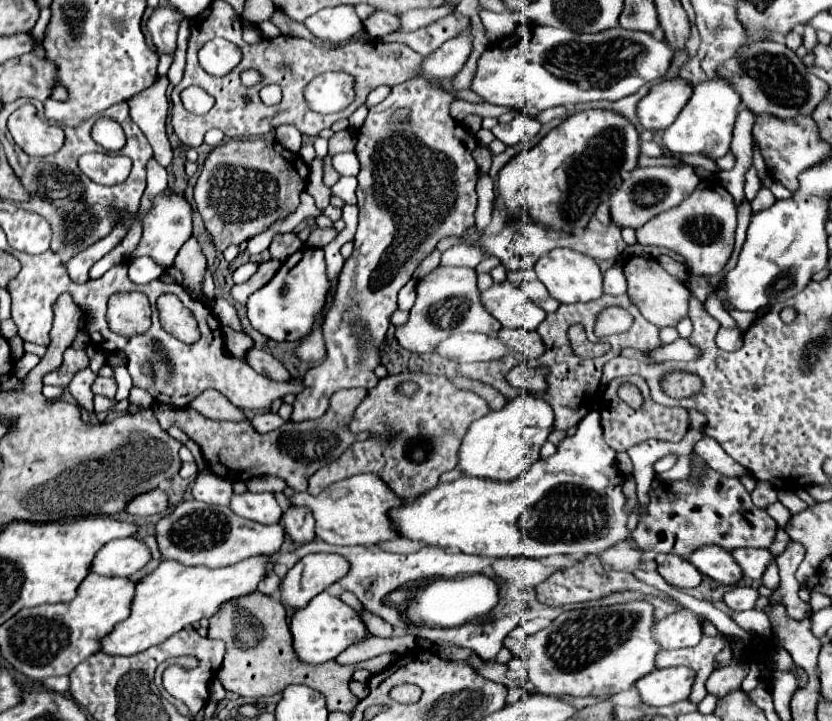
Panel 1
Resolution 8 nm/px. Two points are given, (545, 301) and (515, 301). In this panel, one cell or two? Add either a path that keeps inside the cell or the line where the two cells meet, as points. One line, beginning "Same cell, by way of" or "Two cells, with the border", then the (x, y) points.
Two cells, with the border (520, 286), (524, 295), (546, 313)

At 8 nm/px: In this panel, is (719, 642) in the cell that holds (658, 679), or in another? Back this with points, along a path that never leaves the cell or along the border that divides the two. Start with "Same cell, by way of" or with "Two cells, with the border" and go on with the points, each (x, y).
Two cells, with the border (656, 669), (677, 666), (691, 668), (691, 670), (695, 672), (695, 679), (691, 688), (691, 693), (689, 694), (689, 697), (687, 699)

